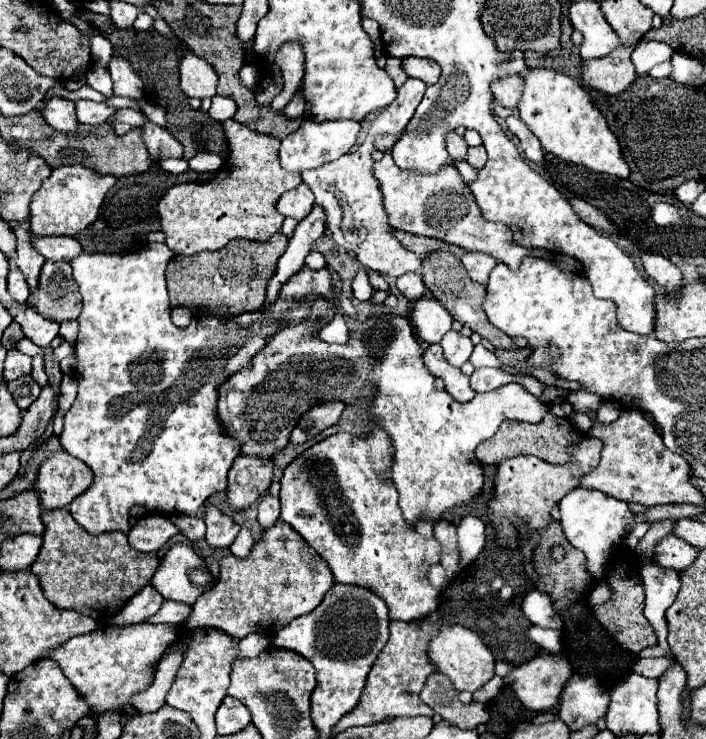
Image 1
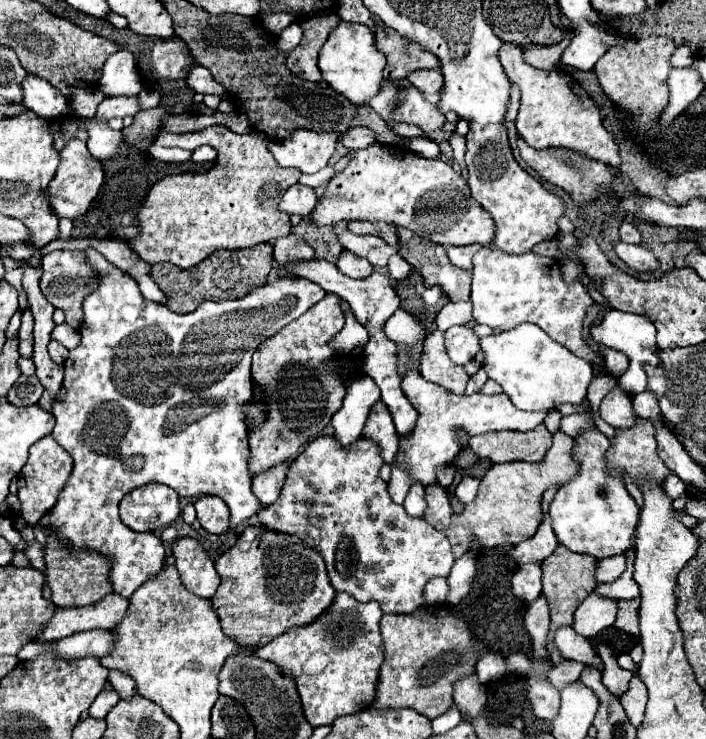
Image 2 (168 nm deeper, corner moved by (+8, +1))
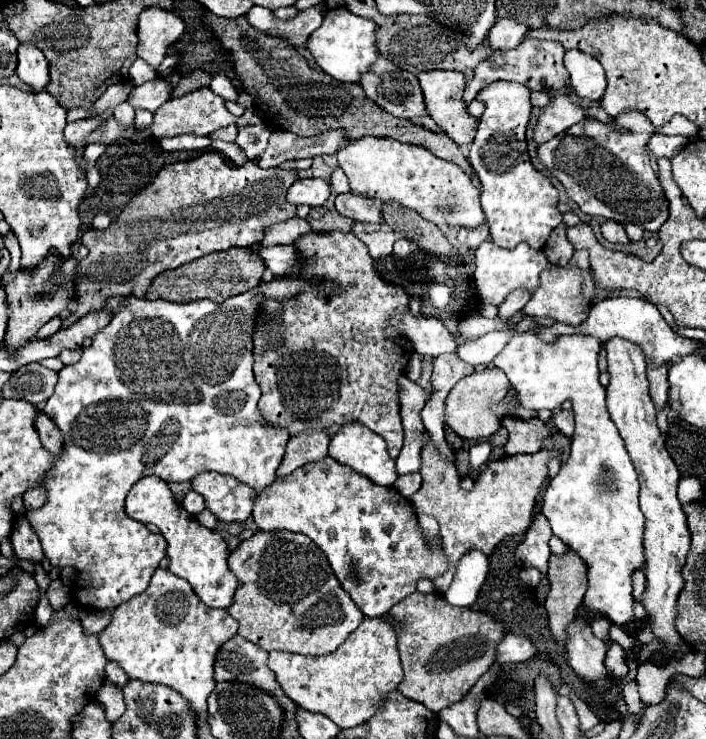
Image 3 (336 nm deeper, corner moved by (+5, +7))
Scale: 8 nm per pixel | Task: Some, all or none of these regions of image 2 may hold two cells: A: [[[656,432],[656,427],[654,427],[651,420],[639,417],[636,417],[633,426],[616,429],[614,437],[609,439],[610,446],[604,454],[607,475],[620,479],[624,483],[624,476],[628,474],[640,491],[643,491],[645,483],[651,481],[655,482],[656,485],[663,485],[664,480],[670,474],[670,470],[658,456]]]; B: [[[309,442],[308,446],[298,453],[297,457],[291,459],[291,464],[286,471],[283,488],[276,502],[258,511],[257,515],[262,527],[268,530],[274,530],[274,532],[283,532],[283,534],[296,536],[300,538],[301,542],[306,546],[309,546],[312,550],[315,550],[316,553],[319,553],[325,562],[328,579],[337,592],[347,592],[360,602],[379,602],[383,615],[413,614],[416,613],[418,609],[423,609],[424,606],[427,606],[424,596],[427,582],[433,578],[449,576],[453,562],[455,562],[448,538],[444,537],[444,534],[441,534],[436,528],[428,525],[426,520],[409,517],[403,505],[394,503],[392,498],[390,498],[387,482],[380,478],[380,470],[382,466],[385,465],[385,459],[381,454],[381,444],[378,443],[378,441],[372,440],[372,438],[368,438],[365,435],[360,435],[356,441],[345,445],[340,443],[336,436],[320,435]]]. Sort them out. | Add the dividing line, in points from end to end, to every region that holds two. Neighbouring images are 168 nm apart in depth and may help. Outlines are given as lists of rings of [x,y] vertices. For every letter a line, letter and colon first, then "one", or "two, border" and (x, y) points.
A: one
B: one

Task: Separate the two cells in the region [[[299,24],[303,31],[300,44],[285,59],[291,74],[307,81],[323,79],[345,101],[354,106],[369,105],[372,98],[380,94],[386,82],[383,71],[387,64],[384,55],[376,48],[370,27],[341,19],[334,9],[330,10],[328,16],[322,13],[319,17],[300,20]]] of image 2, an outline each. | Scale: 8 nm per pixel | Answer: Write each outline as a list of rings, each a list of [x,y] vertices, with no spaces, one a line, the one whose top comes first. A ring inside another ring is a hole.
[[[332,9],[328,16],[322,13],[319,17],[299,21],[303,31],[300,44],[289,54],[288,59],[285,59],[291,74],[295,74],[301,80],[315,82],[321,80],[321,72],[317,65],[318,56],[328,35],[340,20]]]
[[[341,19],[328,35],[318,56],[321,79],[328,87],[341,94],[354,106],[369,105],[372,98],[380,94],[385,81],[383,77],[387,60],[375,45],[375,37],[365,24]]]

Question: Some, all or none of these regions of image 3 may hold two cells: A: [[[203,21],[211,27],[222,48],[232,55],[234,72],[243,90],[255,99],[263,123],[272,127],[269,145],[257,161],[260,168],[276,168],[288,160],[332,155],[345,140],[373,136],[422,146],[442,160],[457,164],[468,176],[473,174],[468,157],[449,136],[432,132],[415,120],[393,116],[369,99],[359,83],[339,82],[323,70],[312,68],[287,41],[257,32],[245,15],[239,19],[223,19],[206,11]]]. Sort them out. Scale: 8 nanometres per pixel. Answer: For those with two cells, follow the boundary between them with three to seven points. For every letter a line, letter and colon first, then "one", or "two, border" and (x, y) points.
A: two, border (272, 131), (287, 130), (306, 137), (328, 130), (341, 130), (346, 139)

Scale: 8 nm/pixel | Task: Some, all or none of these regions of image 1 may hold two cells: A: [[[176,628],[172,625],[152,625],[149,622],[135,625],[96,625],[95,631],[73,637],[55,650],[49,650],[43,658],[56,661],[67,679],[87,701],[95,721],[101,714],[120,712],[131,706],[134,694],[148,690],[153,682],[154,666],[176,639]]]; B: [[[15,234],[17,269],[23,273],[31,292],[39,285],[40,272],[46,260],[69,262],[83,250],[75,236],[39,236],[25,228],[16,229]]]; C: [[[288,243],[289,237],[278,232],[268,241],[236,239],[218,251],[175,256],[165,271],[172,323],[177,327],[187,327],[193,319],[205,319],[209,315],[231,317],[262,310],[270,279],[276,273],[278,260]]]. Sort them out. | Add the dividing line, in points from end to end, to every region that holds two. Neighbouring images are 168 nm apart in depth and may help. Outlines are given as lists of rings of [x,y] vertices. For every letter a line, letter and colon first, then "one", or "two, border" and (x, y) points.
A: one
B: two, border (29, 232), (28, 236), (31, 244), (46, 259)
C: two, border (171, 307), (183, 304), (193, 318)

